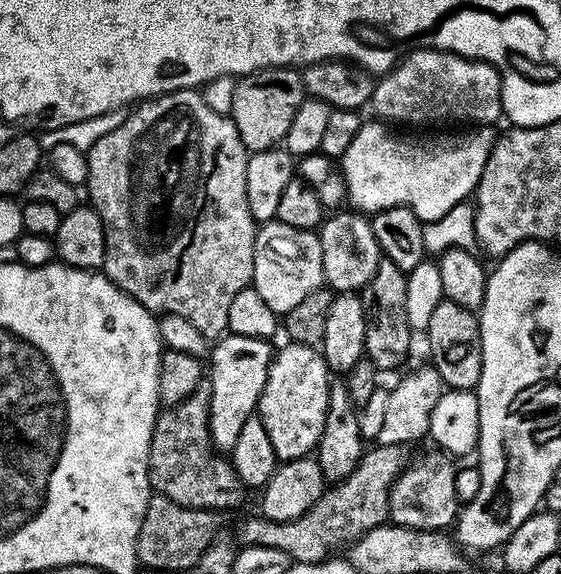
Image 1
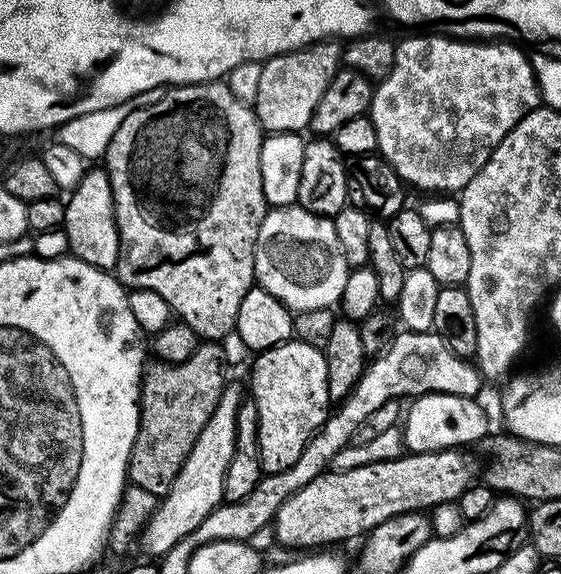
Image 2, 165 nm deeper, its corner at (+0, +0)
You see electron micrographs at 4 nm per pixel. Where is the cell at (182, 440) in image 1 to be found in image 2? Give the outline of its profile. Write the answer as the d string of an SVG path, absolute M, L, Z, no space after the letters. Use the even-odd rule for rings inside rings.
M204 342L190 358L177 364L152 362L145 367L140 382L140 425L138 434L132 437L130 458L126 462L126 476L131 483L142 486L142 490L150 490L158 498L167 496L172 488L174 478L178 478L178 470L186 462L192 444L202 434L202 426L214 414L218 406L218 398L224 392L224 352L216 342Z

